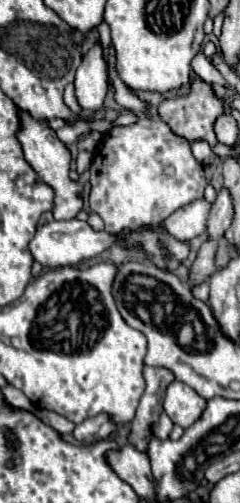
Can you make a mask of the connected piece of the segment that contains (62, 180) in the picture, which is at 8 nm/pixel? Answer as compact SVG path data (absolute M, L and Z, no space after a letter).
M20 111L22 117L22 129L18 133L18 139L22 143L24 149L24 157L30 163L30 167L36 171L38 179L42 179L42 183L46 183L48 187L52 187L54 191L54 219L74 219L78 215L78 211L84 207L84 187L89 182L90 172L85 171L78 181L70 179L70 151L66 149L66 145L56 137L56 133L48 127L48 123L44 121L34 121L26 111Z

